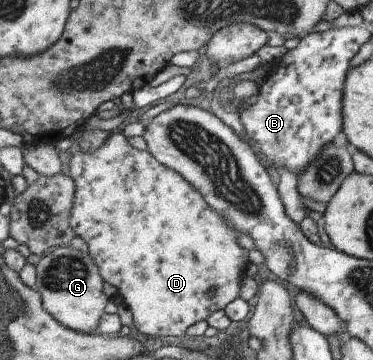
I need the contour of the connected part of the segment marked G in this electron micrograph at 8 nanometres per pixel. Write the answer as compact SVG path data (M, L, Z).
M70 245L52 247L48 252L41 254L34 270L33 289L40 295L42 308L66 328L84 334L96 333L107 296L102 292L103 280L90 255L79 252Z

